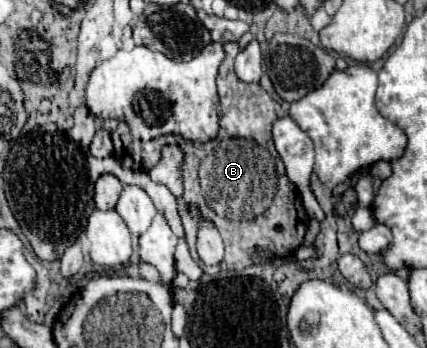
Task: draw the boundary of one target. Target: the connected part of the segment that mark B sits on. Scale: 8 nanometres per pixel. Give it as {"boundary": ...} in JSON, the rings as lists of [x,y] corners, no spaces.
{"boundary":[[[236,42],[224,44],[224,50],[226,50],[226,58],[220,66],[220,76],[218,76],[218,94],[220,94],[220,106],[222,106],[220,136],[214,138],[212,142],[206,142],[206,144],[196,144],[196,142],[178,140],[178,138],[170,140],[170,142],[166,138],[152,140],[144,150],[142,166],[138,170],[148,172],[162,158],[162,148],[166,144],[178,144],[182,148],[182,152],[186,152],[186,156],[182,160],[184,180],[190,180],[190,184],[198,186],[200,200],[204,200],[204,206],[200,208],[200,212],[204,218],[212,220],[222,234],[222,240],[226,246],[222,270],[242,270],[246,266],[260,262],[260,256],[252,254],[252,248],[256,248],[256,246],[266,248],[268,256],[272,256],[272,254],[274,256],[288,256],[288,254],[296,252],[304,240],[304,232],[308,228],[310,218],[302,206],[298,190],[294,186],[290,190],[290,180],[284,172],[284,164],[282,164],[282,160],[274,148],[274,142],[272,142],[272,124],[284,116],[280,104],[274,102],[270,98],[270,94],[266,94],[262,90],[260,84],[246,84],[236,78],[236,74],[234,74],[234,56],[238,54]]]}

